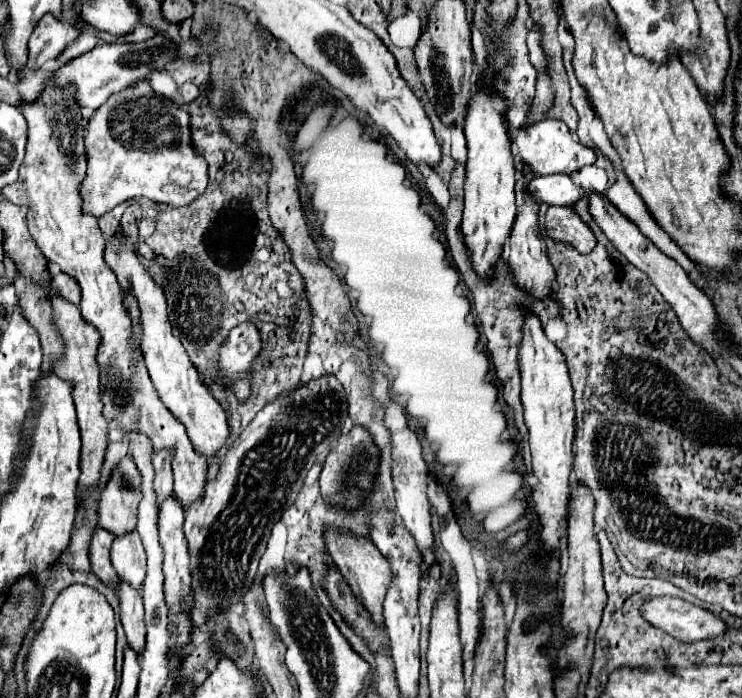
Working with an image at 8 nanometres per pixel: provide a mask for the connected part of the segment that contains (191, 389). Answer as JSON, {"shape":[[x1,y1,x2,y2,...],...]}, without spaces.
{"shape":[[114,235,106,241,104,259,108,267,116,273,118,283,122,285,122,293,132,293,140,307,140,327,142,327,142,341,140,347,144,351,144,363,148,367,152,385,166,407,174,413,174,417,186,427,186,433,194,445,194,449,206,457,212,457,228,439,228,423,222,405,210,395,208,387,200,381,198,371,194,369,192,361,188,359,182,343,172,335,172,327,168,321,168,305,164,289,158,287,152,275,144,269,138,261,134,245,124,235]]}

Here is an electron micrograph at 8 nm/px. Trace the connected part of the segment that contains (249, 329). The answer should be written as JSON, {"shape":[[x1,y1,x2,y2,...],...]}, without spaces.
{"shape":[[242,323,232,329,228,341,220,349,220,369,232,381,236,397,244,401,250,395,248,367,262,347,260,333,252,323]]}

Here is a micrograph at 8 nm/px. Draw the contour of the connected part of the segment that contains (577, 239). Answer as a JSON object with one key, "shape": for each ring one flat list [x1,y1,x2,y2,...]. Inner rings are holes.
{"shape":[[548,207,546,211,546,237,572,245,580,253,590,253,596,245,596,237,590,227,570,207]]}

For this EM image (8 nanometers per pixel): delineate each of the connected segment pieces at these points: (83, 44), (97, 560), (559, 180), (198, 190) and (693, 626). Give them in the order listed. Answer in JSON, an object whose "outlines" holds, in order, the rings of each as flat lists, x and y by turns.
{"outlines":[[[98,31,82,33,72,44,58,56,57,59,72,60,90,50,98,44]],[[96,529,92,539,90,539,90,551,88,551,88,557,90,557,90,565,92,565,92,571,100,577,102,583,106,583,108,587,116,587,116,571,110,563,110,545,112,545,112,539,114,535,110,531,104,531,104,529]],[[542,175,528,183,528,193,546,205,572,205,582,197,582,187,574,185,568,175]],[[146,81,134,83,124,91,118,91,102,103,96,113,88,119,86,135,86,179,80,185,80,195,84,199,84,213,102,217,116,205,128,199,150,199,154,203,166,203,174,207,184,207,204,193,208,185,206,161,190,145,190,115,174,105,170,99,160,97,152,91]],[[666,595,646,599,640,611,652,627,686,643,714,639,726,633,726,625,720,617,714,617,708,609,696,607,678,597]]]}

